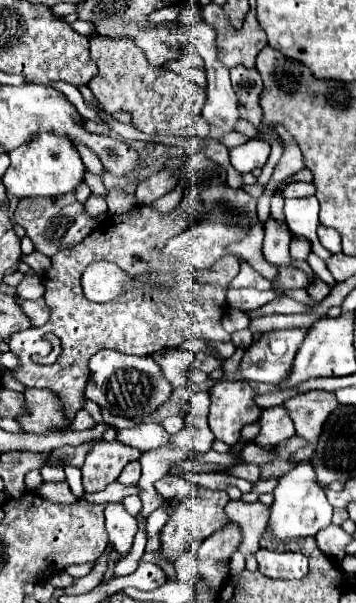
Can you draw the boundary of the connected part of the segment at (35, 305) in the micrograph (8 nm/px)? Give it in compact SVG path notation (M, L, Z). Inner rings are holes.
M16 297L16 299L18 299L18 305L22 307L22 311L26 311L32 327L40 327L42 323L48 321L50 313L48 313L48 307L46 307L46 303L44 303L42 297L36 299L36 301L24 301L20 297Z

